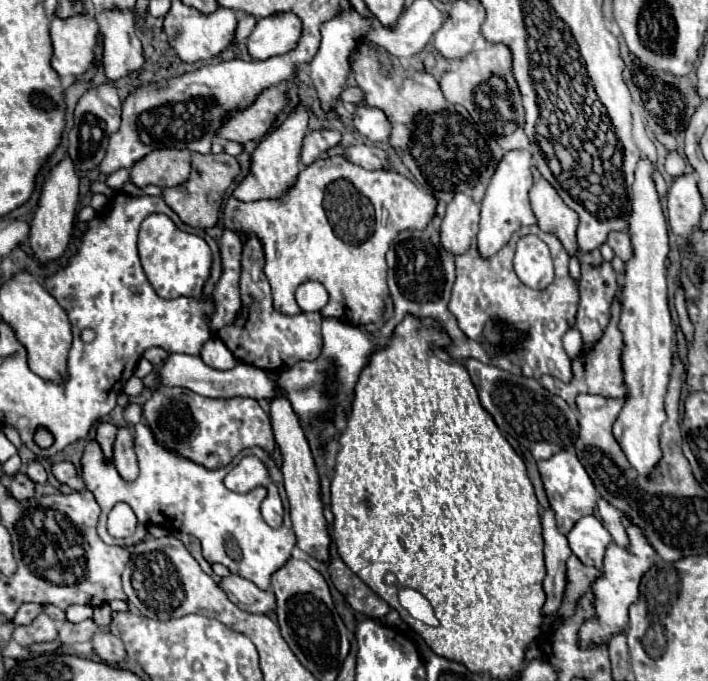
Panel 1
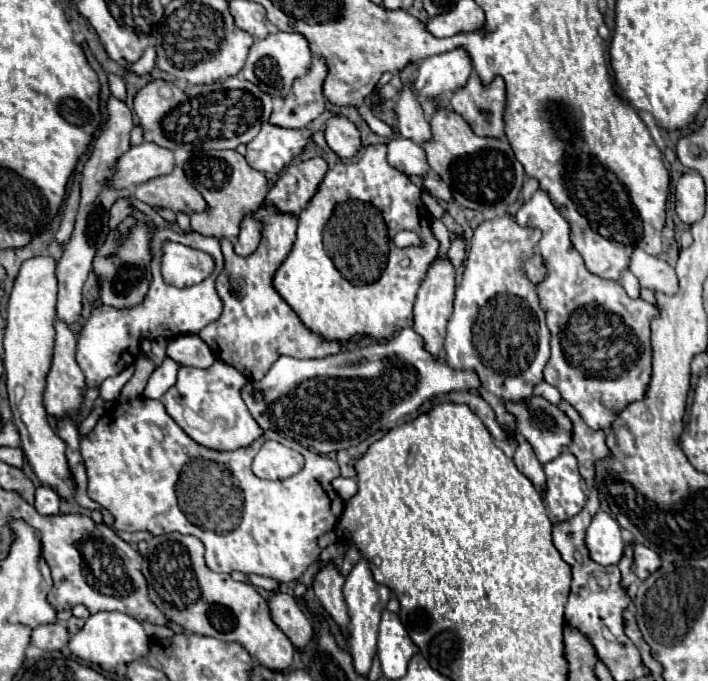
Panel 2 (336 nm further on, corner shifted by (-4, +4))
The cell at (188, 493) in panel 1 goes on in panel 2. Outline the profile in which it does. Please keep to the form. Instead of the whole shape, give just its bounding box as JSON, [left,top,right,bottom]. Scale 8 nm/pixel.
[80,396,344,584]

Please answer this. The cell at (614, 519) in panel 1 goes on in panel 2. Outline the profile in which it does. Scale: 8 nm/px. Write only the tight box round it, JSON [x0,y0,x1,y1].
[632,542,660,580]

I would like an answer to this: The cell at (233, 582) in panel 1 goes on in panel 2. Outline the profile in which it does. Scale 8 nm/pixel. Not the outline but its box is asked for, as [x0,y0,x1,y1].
[266,592,314,648]

